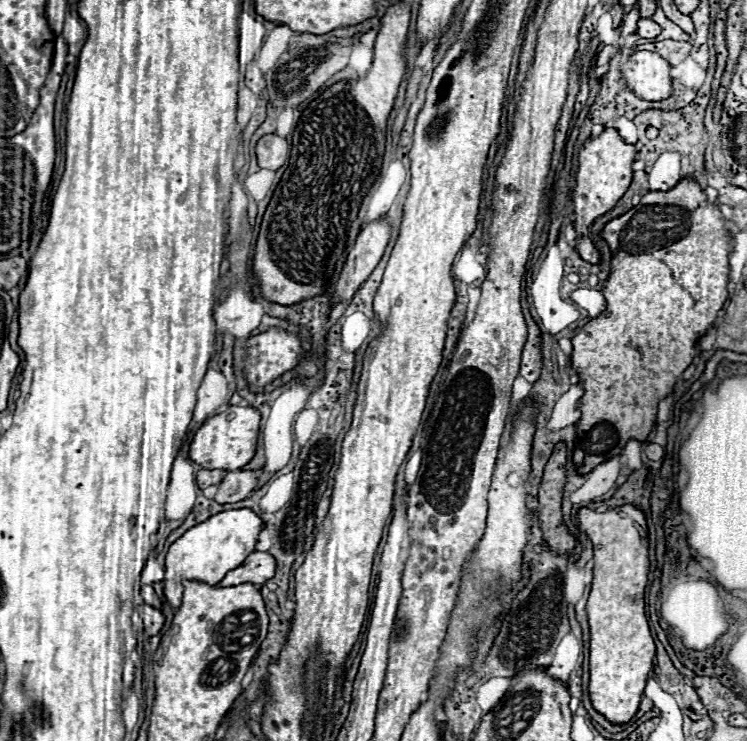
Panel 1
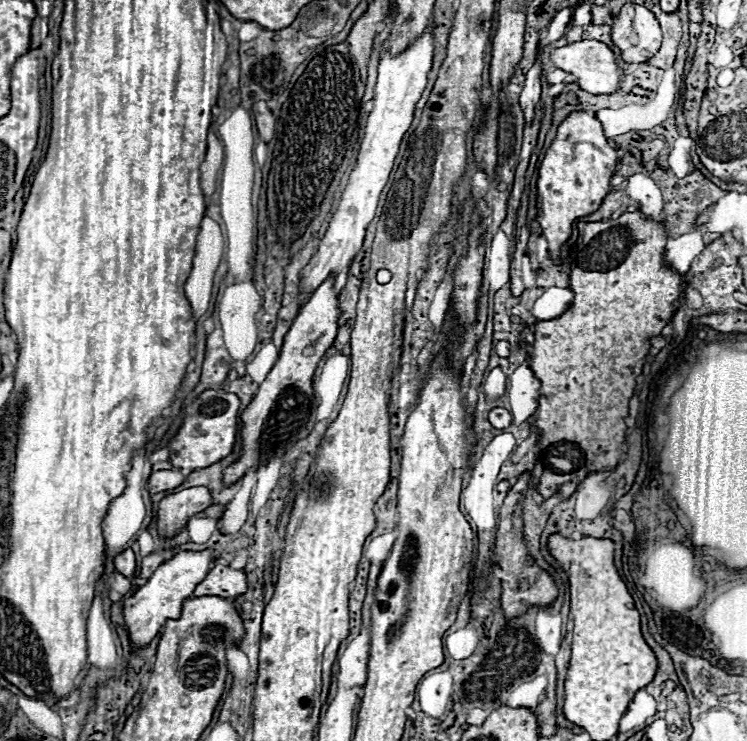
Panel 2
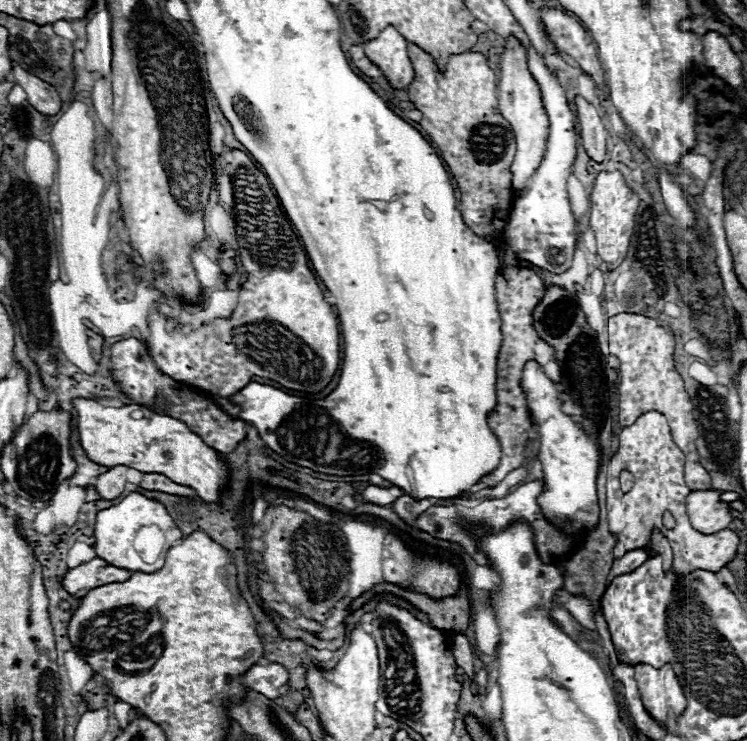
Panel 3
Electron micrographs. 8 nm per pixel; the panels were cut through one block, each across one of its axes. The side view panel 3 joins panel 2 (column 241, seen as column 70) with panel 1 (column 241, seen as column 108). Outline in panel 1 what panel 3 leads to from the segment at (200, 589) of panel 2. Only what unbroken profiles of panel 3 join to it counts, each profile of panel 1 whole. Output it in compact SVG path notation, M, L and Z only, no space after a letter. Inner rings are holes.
M254 552L250 554L242 566L236 570L230 570L220 586L238 586L238 582L254 582L262 584L274 576L276 570L276 560L268 552Z

